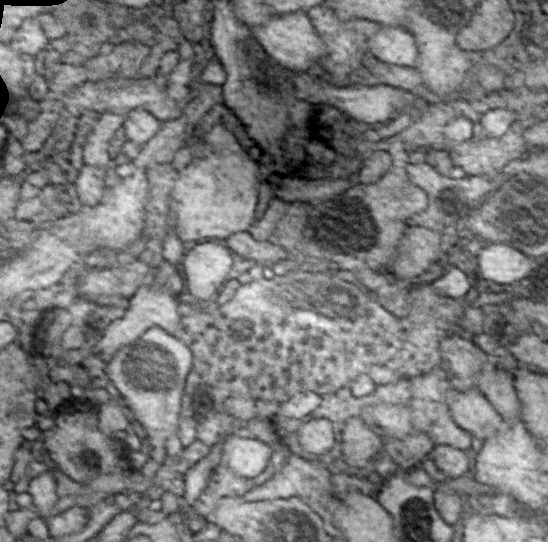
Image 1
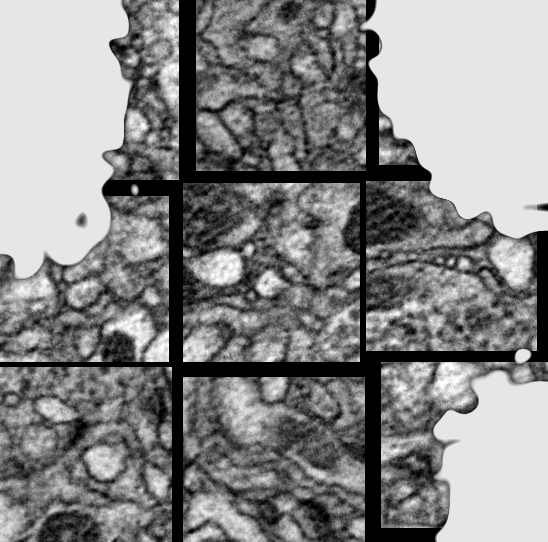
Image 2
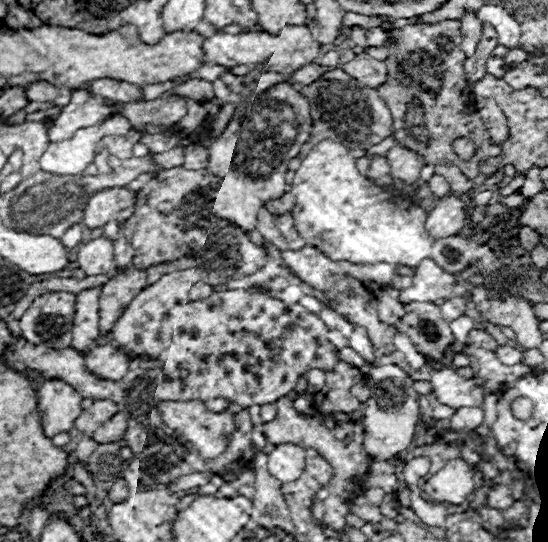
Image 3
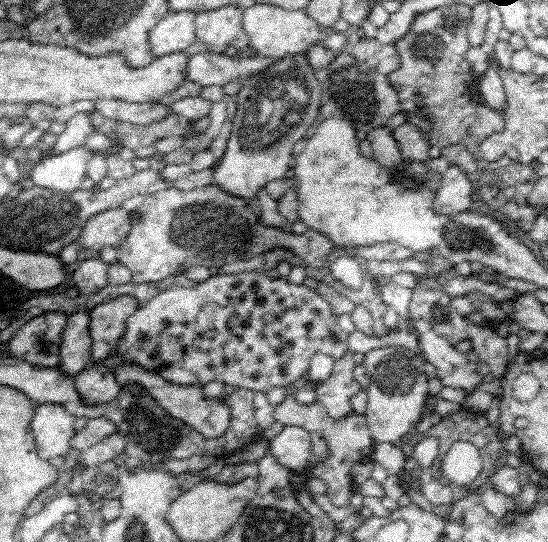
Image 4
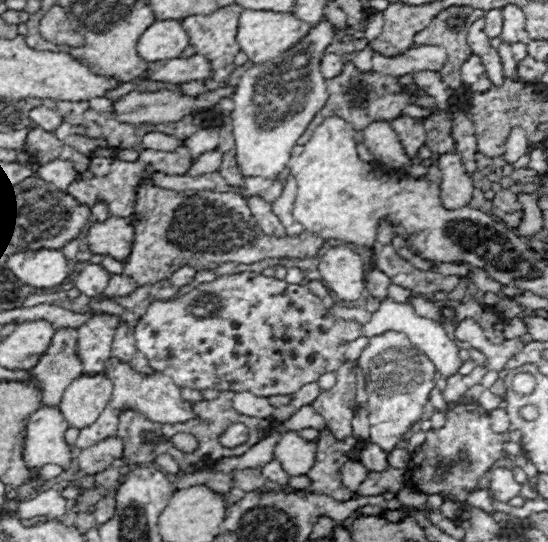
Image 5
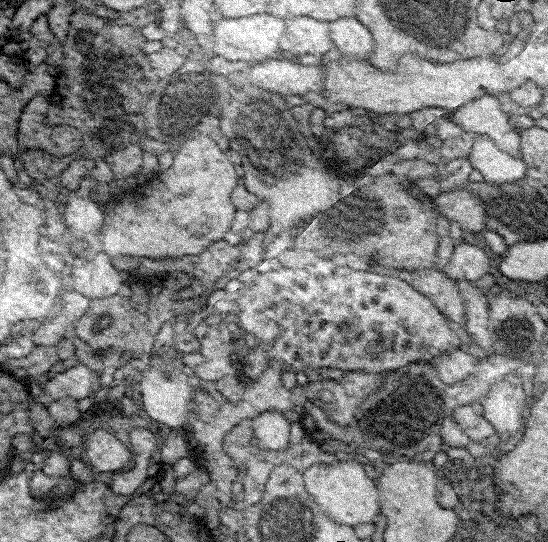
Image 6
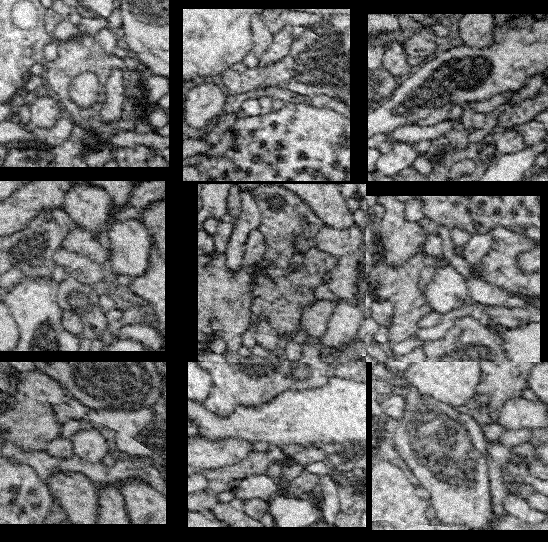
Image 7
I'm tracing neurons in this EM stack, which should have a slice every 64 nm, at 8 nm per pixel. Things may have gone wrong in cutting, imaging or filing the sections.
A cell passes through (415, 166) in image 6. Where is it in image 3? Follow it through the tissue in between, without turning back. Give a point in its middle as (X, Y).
(172, 159)

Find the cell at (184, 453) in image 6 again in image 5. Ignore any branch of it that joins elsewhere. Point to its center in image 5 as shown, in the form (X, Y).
(399, 459)

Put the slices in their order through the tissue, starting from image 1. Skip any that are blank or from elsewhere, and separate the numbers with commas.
1, 2, 5, 7, 4, 3, 6

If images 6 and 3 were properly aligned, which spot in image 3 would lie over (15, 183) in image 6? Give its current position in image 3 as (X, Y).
(513, 189)

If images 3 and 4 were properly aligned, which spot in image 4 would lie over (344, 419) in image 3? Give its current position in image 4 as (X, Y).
(349, 401)

